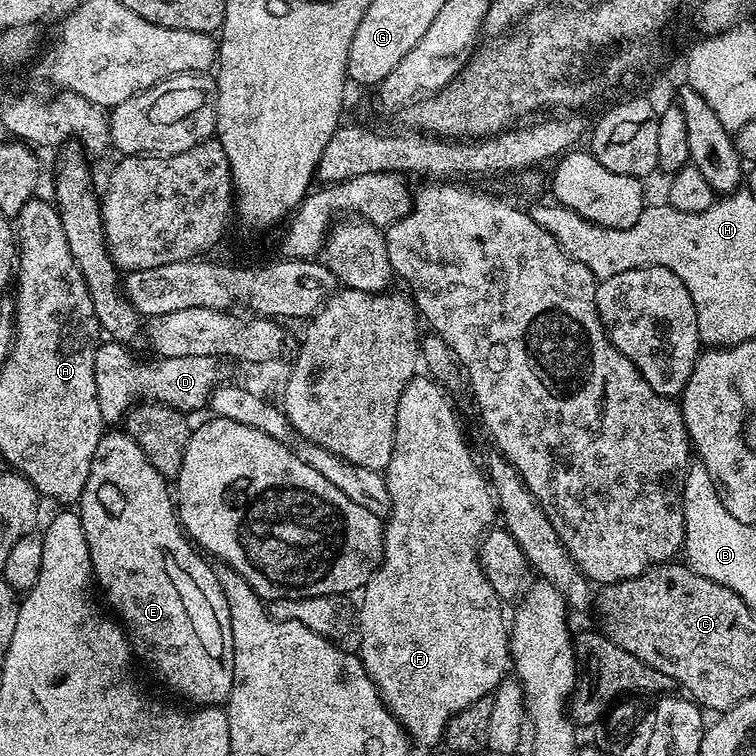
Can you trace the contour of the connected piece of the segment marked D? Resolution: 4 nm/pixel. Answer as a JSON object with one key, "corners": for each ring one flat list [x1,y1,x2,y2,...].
{"corners":[[119,341,106,342,96,348,95,385,98,386,99,409,106,424,126,416,140,401,153,398,185,414,206,408,209,398,217,385,220,368,215,356,161,357,159,364,136,360]]}

